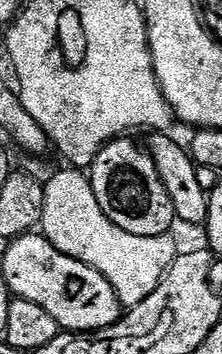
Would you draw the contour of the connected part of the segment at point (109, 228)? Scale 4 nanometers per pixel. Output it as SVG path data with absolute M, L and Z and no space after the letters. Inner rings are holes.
M29 158L26 170L34 178L44 183L46 205L42 209L40 227L45 239L54 245L66 257L74 257L102 273L106 281L120 298L121 308L127 309L146 301L154 289L162 281L169 265L176 260L178 248L171 234L158 237L138 237L134 233L126 233L126 229L118 229L106 213L102 213L102 205L98 205L98 197L94 197L94 189L89 176L56 175L52 180L52 167L43 158Z

